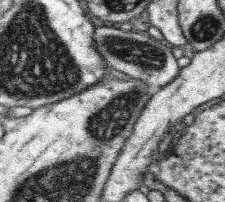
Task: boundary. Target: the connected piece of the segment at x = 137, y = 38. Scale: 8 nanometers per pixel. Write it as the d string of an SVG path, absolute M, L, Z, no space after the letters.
M104 24L95 27L92 40L98 52L103 54L103 60L107 60L111 68L130 77L141 79L151 88L159 89L168 85L179 74L180 68L177 65L177 58L171 51L171 46L146 33L135 30L123 32L118 25Z

